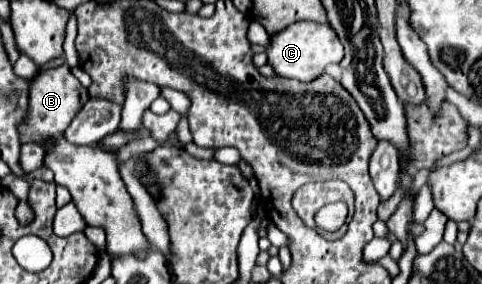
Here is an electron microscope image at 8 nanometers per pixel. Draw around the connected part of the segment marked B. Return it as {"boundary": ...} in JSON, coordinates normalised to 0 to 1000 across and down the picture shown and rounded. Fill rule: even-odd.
{"boundary":[[[139,225],[85,254],[60,303],[60,380],[56,380],[52,415],[35,444],[44,507],[68,500],[93,521],[89,585],[110,599],[114,641],[131,648],[147,676],[151,718],[160,725],[176,782],[185,796],[218,803],[226,894],[251,901],[251,894],[280,887],[284,901],[297,901],[313,866],[301,824],[293,817],[293,782],[280,761],[276,704],[247,620],[243,563],[259,563],[276,535],[288,535],[288,528],[313,535],[317,521],[328,518],[328,507],[322,507],[317,486],[301,486],[297,500],[284,493],[247,521],[243,542],[226,542],[197,514],[160,514],[160,507],[139,500],[131,465],[139,458],[143,430],[160,408],[160,394],[180,352],[185,352],[180,310],[168,303],[168,289],[147,261],[147,239]],[[147,542],[151,542],[151,563],[147,563]]]}

